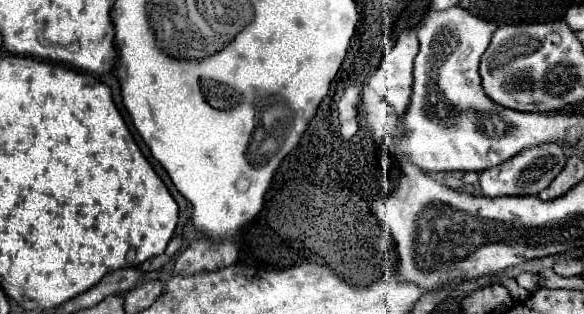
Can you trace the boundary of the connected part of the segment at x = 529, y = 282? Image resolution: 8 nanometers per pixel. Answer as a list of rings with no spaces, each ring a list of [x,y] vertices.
[[[524,272],[524,274],[520,274],[520,276],[516,278],[516,282],[518,282],[524,290],[528,290],[528,292],[538,290],[538,276],[532,274],[532,272]]]

